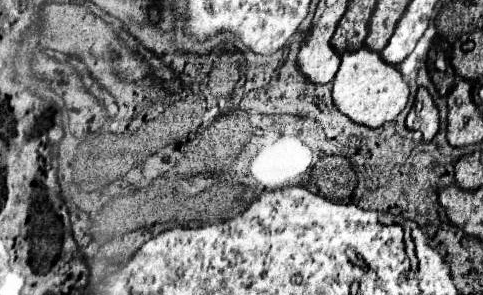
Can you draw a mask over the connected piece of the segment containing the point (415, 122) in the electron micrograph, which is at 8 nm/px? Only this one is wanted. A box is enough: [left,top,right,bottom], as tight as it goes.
[407,87,439,141]

